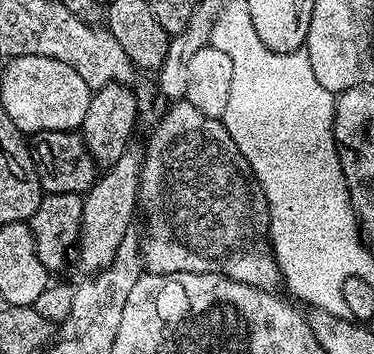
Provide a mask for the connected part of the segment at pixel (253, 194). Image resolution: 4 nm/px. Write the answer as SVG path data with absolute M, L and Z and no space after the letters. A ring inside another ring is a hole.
M173 102L168 105L169 112L161 116L161 121L153 128L149 136L149 152L144 153L141 162L141 181L137 194L139 197L139 208L145 211L145 244L140 245L143 264L149 272L220 272L222 275L230 276L233 280L242 281L244 284L255 285L257 288L276 289L282 283L281 272L277 269L277 260L273 257L273 250L269 243L267 229L269 227L269 203L265 201L265 192L257 183L257 177L247 158L235 146L229 131L225 129L224 123L216 116L203 114L203 110L195 110L188 102Z

